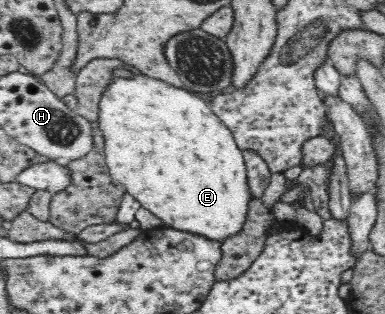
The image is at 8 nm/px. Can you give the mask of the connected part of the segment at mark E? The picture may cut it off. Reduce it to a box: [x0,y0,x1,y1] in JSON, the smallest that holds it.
[94,73,252,241]

